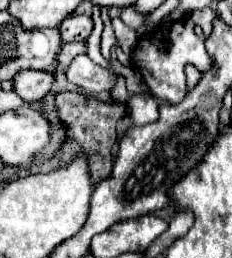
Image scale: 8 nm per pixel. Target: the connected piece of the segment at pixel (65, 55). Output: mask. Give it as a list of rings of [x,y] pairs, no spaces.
[[[80,42],[80,44],[64,44],[60,54],[58,54],[58,64],[60,66],[68,66],[78,54],[86,54],[86,42]]]

